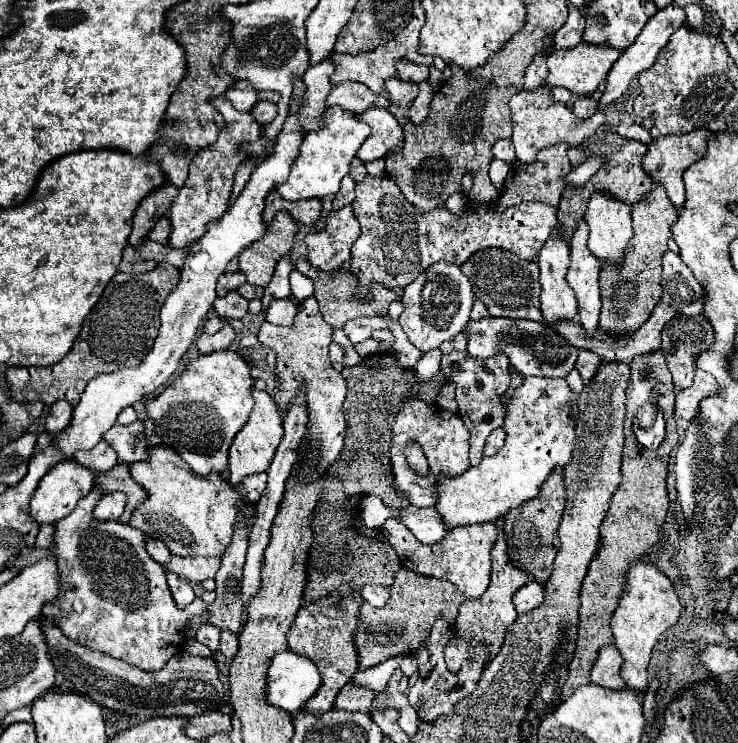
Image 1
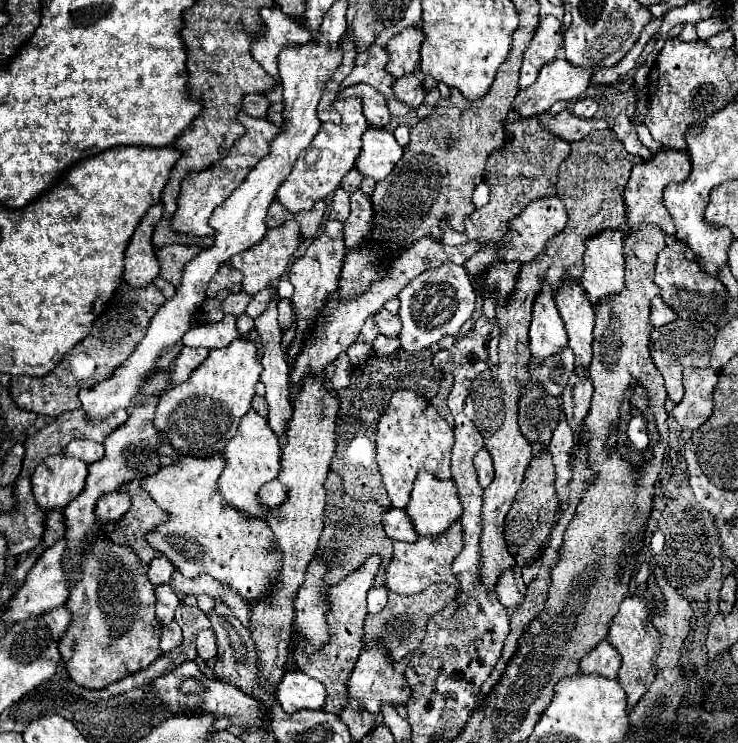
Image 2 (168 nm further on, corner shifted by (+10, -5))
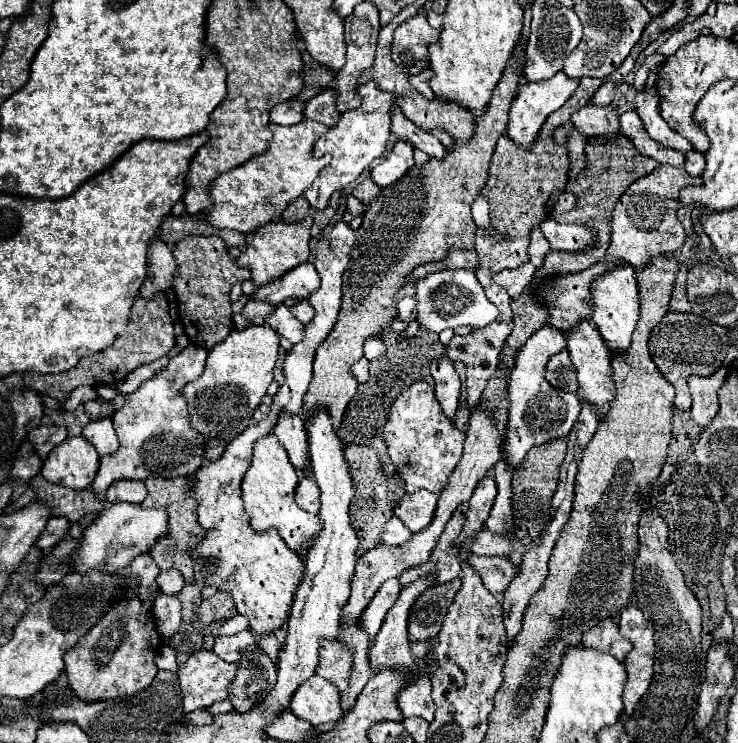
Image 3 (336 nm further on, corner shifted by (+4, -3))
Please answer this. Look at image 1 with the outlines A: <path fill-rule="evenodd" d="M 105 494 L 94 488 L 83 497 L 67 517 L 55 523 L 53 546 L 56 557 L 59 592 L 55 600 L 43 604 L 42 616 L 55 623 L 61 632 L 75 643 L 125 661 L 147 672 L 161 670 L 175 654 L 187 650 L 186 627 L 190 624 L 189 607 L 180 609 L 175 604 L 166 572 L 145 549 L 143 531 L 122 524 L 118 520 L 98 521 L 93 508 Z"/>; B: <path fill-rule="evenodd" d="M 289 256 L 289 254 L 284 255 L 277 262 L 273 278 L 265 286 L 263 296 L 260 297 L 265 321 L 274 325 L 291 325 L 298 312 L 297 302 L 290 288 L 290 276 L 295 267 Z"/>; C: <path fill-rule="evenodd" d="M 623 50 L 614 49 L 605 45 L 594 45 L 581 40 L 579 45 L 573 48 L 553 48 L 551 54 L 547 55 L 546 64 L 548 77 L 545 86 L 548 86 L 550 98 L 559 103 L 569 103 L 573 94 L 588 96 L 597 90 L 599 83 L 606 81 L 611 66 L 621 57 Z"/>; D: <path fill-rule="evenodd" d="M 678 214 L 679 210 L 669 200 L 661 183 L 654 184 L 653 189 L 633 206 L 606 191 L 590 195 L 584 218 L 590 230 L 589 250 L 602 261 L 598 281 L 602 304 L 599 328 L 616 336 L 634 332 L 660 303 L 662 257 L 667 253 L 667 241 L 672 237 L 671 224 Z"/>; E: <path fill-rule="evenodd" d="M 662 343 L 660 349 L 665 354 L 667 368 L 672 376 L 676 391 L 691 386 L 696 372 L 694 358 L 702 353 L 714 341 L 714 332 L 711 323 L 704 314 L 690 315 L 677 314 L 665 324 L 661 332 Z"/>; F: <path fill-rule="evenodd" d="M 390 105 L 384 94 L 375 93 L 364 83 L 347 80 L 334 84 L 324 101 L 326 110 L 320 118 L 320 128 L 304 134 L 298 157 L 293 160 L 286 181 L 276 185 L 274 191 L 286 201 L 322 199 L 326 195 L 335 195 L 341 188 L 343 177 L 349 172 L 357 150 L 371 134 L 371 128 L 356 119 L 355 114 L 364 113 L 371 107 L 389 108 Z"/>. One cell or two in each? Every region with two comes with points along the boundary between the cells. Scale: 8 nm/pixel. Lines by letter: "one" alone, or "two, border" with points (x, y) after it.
A: one
B: two, border (292, 296), (288, 298), (274, 298), (264, 308)
C: two, border (548, 88), (551, 86), (563, 86), (574, 93)
D: two, border (632, 206), (632, 237), (626, 243), (621, 259), (618, 262), (602, 262)
E: one
F: two, border (326, 109), (340, 107), (354, 114)

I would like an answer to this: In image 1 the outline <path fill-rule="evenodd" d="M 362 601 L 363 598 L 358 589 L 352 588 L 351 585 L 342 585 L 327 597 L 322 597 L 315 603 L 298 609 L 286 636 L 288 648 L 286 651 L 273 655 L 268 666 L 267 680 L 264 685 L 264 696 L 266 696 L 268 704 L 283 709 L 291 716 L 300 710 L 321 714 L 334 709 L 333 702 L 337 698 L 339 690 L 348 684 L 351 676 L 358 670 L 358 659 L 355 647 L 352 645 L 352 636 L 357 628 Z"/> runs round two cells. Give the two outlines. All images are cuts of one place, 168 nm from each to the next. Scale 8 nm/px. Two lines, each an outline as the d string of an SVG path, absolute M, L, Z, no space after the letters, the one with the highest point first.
M342 585L327 597L322 597L315 603L298 609L286 636L288 649L310 659L322 677L318 692L302 705L302 710L307 713L321 714L334 709L333 702L339 690L348 684L351 676L358 670L358 659L355 647L352 645L352 636L357 628L362 601L358 589L352 588L351 585Z
M287 648L286 651L280 651L280 653L273 655L271 659L266 684L264 685L264 696L266 696L268 704L283 709L284 712L294 716L302 710L302 705L305 705L307 700L315 696L321 686L321 681L321 673L318 673L316 665L310 659L297 655Z

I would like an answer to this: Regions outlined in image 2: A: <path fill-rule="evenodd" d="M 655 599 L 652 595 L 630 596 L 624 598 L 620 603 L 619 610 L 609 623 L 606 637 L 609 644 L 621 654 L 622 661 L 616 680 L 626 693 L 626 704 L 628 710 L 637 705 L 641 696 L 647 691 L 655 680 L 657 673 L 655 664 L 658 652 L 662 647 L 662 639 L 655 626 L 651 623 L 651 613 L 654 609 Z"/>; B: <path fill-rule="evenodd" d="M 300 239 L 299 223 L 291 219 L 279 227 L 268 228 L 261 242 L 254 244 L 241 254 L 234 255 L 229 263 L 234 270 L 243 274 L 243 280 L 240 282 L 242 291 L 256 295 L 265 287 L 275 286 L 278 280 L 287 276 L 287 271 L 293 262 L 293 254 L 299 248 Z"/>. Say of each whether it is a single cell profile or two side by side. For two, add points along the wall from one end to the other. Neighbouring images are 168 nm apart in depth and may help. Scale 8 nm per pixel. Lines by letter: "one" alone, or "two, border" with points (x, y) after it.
A: one
B: one

